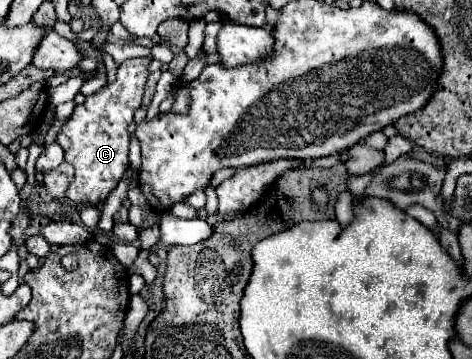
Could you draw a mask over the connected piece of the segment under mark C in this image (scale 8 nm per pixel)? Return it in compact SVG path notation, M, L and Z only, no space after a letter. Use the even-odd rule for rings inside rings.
M151 56L145 58L129 58L119 64L115 80L105 84L95 94L87 96L81 106L75 106L69 122L57 136L57 142L65 150L65 160L75 168L75 182L67 188L65 196L75 204L105 204L107 196L117 188L123 180L125 170L129 168L129 132L127 126L133 120L135 110L141 106L143 88L149 78L147 66L151 64Z

